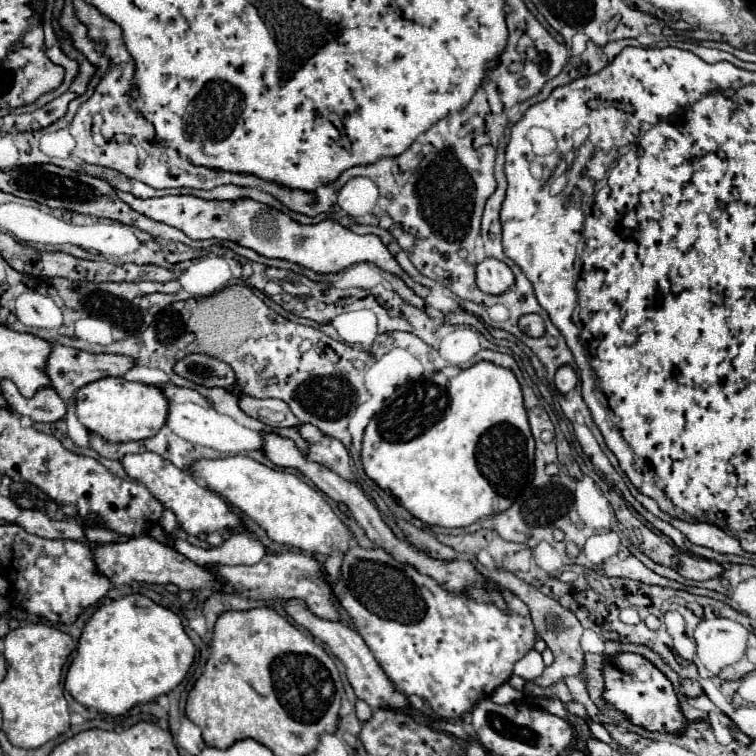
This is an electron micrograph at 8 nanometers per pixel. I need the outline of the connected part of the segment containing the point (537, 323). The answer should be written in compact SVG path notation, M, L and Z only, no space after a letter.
M524 315L520 317L520 331L528 337L542 337L544 333L544 321L540 315Z

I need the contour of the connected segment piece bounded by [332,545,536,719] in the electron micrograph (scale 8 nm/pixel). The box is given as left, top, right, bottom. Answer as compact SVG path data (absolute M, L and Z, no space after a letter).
M352 545L342 557L340 581L334 583L332 593L348 611L354 629L364 639L392 685L404 695L418 695L428 701L432 711L442 719L458 719L480 699L490 697L496 687L510 679L514 663L522 659L536 641L530 611L512 593L506 611L498 609L494 603L480 603L468 595L450 593L412 565L396 561L382 547L362 549L360 545Z

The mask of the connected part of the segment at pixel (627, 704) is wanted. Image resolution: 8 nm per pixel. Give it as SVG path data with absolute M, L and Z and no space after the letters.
M616 653L612 655L612 659L606 657L602 665L602 675L602 699L618 713L628 717L632 725L660 733L682 733L686 729L688 721L680 709L680 701L674 693L670 679L660 669L656 669L656 665L652 665L646 657L636 653Z

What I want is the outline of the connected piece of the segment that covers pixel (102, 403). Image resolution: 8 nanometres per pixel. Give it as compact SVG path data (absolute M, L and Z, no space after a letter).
M106 377L84 385L76 391L76 417L90 431L100 435L104 441L124 443L124 441L142 441L154 437L158 429L166 423L168 399L162 389L148 387L142 383L130 383L122 377Z

